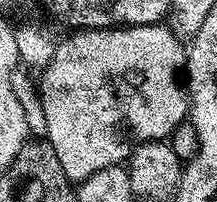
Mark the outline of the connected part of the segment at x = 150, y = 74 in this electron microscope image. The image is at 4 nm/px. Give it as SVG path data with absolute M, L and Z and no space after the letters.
M145 23L139 27L78 29L63 43L55 45L42 71L40 88L46 122L44 139L56 153L60 169L72 181L92 177L100 169L125 164L132 150L130 139L138 143L151 143L153 139L166 141L180 124L187 122L190 100L183 79L187 48L167 27L162 23Z

